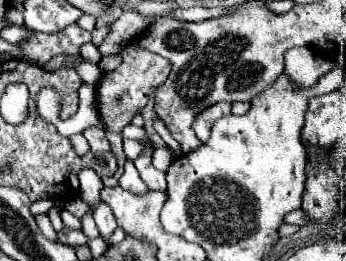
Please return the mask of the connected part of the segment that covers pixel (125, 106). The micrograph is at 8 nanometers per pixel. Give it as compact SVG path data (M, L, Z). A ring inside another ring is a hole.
M129 41L123 51L123 63L113 71L113 73L105 73L101 83L97 85L95 93L101 101L101 119L107 123L107 139L111 141L111 151L117 157L117 173L113 177L103 177L103 185L105 187L115 187L119 183L119 177L123 175L123 163L125 163L125 153L123 153L123 137L121 137L121 129L131 121L133 115L137 115L141 111L141 107L145 107L147 99L149 99L149 91L163 85L163 81L169 77L171 73L171 63L163 57L153 55L147 49L137 47L133 41Z

